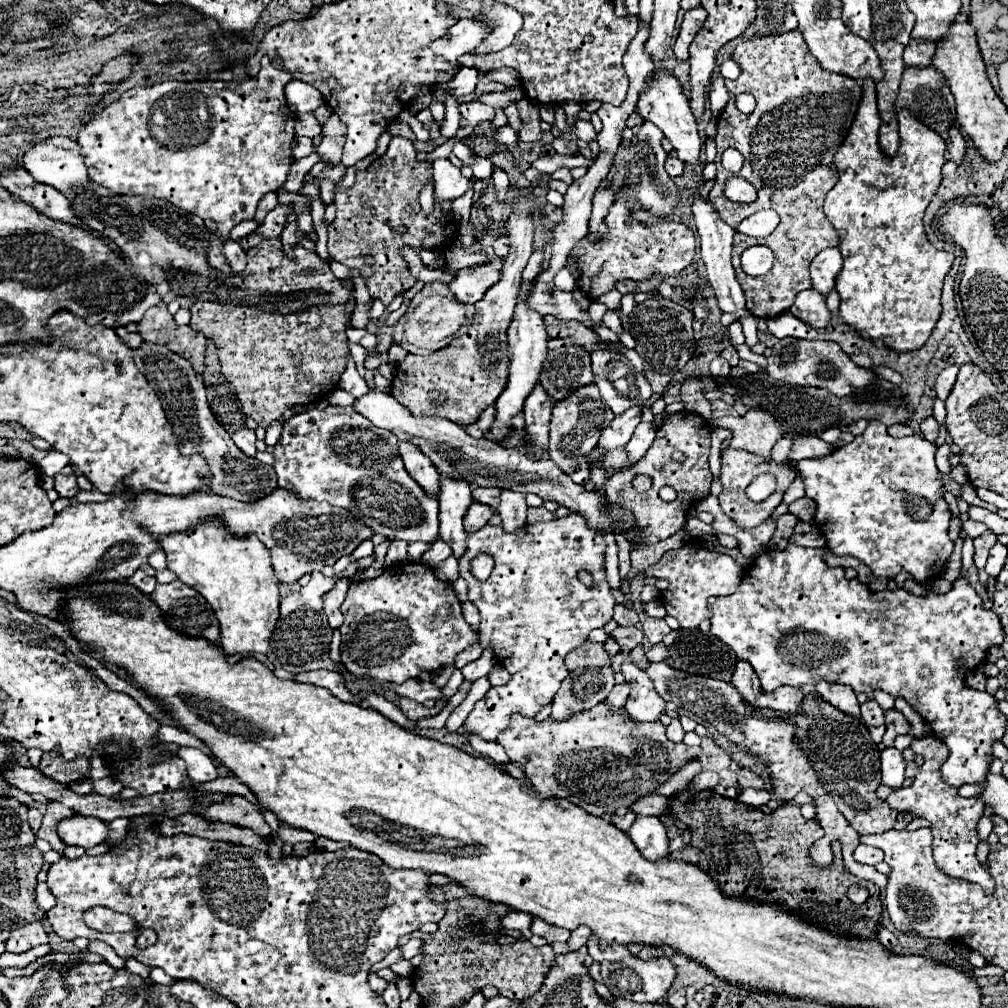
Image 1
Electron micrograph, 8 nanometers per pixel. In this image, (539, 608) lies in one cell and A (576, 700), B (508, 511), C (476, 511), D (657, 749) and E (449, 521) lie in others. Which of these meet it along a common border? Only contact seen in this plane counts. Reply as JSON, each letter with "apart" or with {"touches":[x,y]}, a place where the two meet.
{"A":{"touches":[558,688]},"B":{"touches":[510,532]},"C":{"touches":[477,529]},"D":{"touches":[509,721]},"E":{"touches":[466,545]}}

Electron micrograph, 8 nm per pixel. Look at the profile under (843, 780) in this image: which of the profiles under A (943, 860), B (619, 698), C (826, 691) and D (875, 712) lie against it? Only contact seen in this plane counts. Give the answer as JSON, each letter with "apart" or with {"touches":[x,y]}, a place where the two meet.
{"A":{"touches":[890,806]},"B":"apart","C":{"touches":[837,707]},"D":{"touches":[862,722]}}

